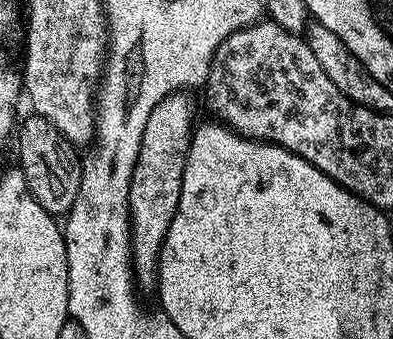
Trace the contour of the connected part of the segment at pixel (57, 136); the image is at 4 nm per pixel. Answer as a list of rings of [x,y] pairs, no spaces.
[[[29,114],[29,119],[19,124],[20,160],[18,166],[28,182],[28,191],[53,217],[64,217],[69,214],[76,199],[81,198],[80,173],[82,159],[77,148],[69,143],[50,121],[40,115]]]

